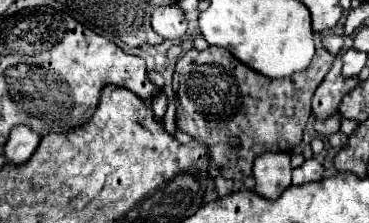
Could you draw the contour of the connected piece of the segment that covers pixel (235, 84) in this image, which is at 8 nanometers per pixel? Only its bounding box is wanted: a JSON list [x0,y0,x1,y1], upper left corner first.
[174,34,334,180]

